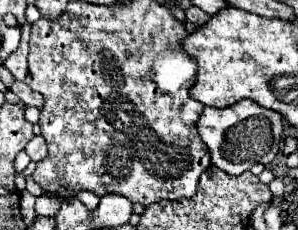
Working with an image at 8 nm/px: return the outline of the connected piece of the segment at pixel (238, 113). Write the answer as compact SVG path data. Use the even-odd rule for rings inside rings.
M240 100L230 108L212 108L206 106L202 116L198 118L198 136L210 150L210 164L224 170L226 174L240 176L242 172L250 170L254 162L268 164L278 154L280 138L282 138L282 116L278 112L262 108L252 100Z

